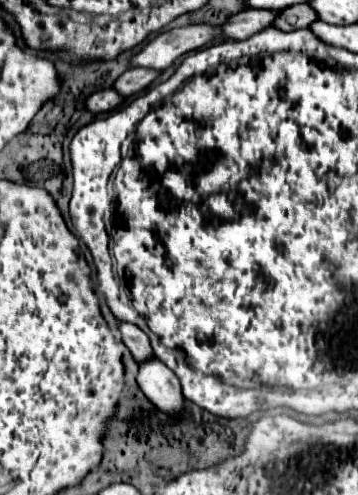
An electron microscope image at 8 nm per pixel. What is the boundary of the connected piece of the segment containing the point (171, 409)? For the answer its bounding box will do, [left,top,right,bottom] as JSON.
[136,357,182,415]

